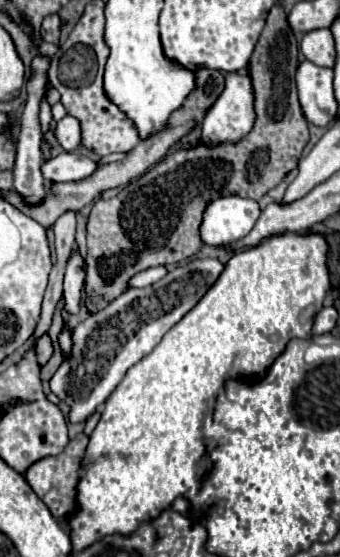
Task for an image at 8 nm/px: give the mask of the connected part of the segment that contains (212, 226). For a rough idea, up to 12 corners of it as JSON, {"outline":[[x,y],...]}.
{"outline":[[238,195],[218,197],[202,213],[206,245],[250,233],[260,207]]}

